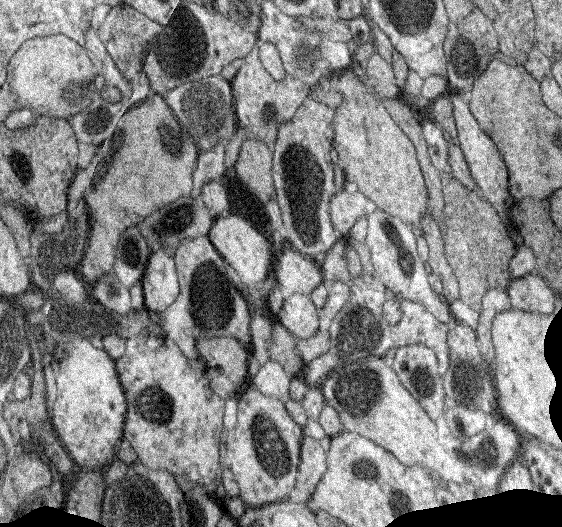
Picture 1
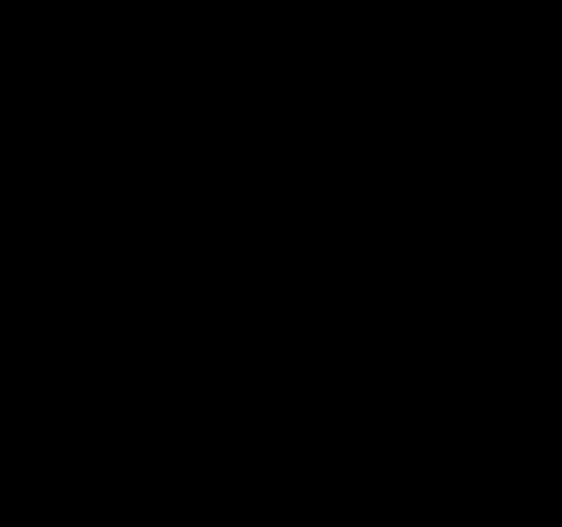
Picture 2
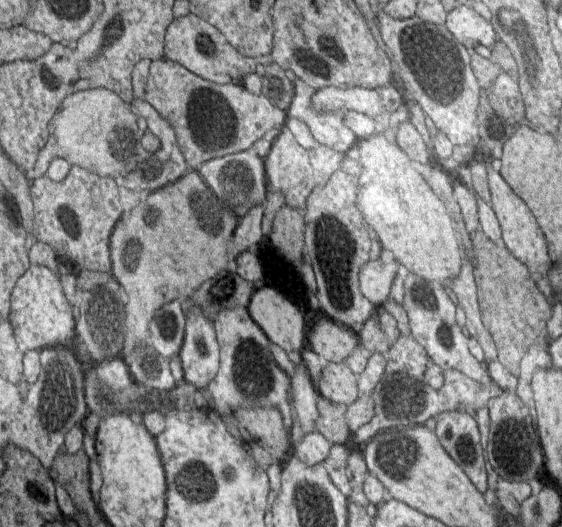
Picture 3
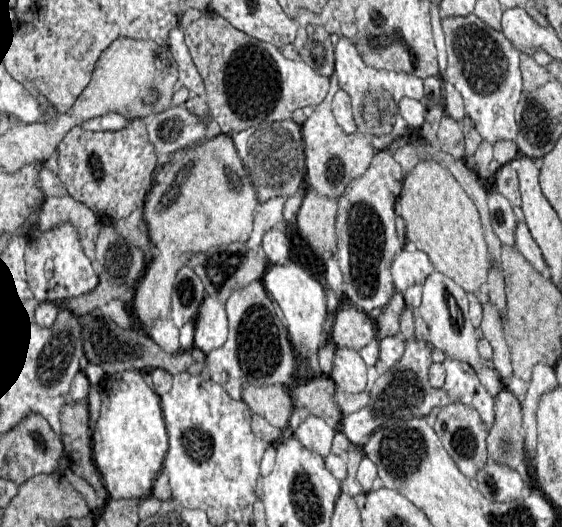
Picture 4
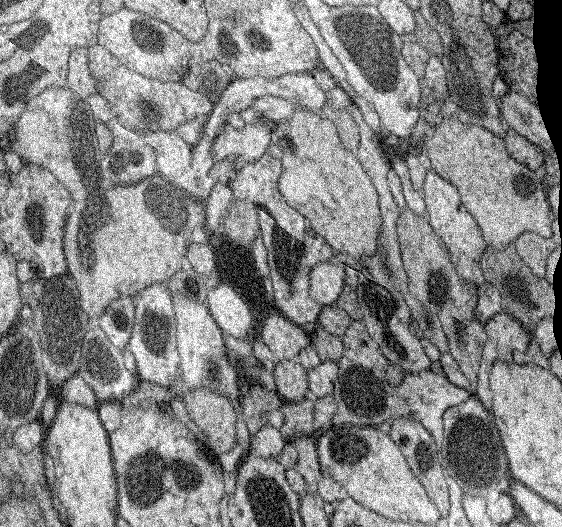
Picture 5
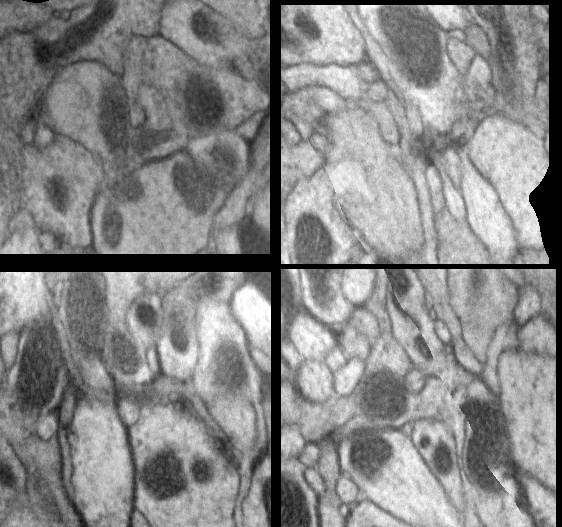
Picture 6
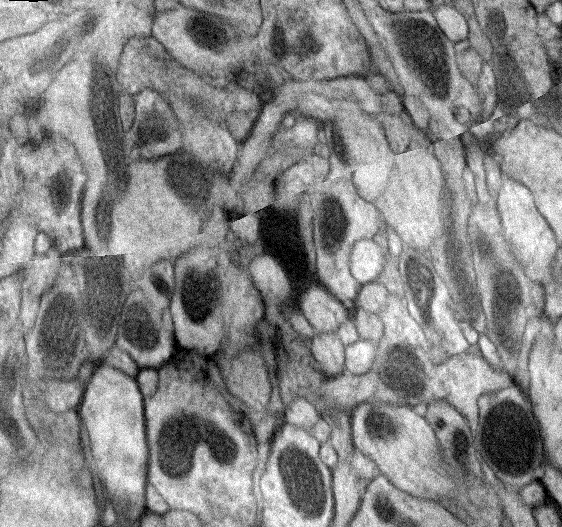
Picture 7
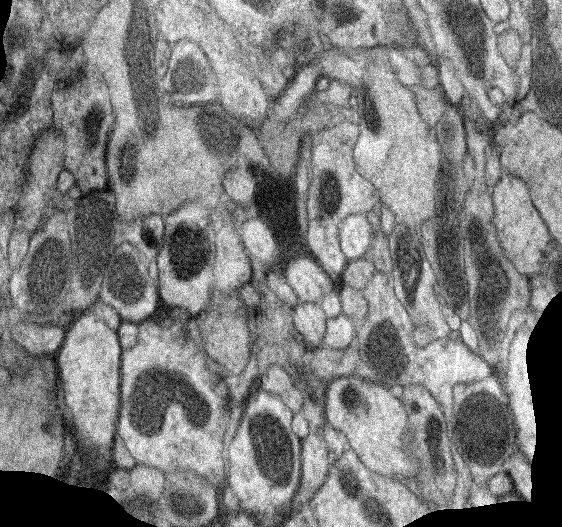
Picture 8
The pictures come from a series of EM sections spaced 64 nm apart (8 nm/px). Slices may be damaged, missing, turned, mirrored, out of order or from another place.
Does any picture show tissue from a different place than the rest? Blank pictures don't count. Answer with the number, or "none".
none

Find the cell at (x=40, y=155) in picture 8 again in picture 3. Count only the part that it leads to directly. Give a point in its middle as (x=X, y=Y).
(x=41, y=317)

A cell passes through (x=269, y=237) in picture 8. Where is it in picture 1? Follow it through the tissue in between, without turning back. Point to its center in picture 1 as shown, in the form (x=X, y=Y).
(x=246, y=249)

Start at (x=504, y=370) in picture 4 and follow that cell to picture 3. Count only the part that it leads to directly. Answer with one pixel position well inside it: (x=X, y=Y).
(x=464, y=286)

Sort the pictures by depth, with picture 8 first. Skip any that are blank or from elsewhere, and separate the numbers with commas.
8, 7, 5, 6, 3, 1, 4

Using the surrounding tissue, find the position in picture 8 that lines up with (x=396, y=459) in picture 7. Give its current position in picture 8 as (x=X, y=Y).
(x=367, y=437)

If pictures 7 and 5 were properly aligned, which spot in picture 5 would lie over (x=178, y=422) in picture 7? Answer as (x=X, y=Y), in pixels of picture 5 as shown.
(x=143, y=453)

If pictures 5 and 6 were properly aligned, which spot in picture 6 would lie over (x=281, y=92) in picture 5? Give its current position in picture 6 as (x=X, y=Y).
(x=325, y=81)

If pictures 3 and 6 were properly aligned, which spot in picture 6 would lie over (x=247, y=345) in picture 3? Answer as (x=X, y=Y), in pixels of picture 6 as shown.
(x=225, y=343)

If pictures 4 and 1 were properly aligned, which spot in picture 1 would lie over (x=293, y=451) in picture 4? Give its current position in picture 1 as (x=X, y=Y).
(x=253, y=403)

